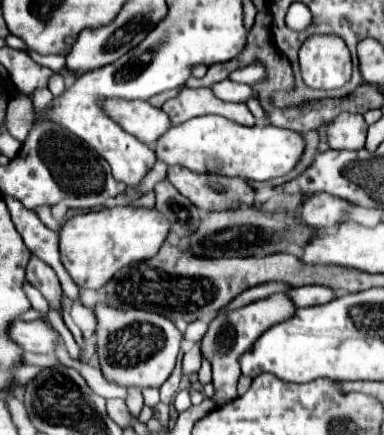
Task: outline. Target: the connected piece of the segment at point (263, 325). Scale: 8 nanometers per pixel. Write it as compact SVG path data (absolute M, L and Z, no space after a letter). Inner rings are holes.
M272 294L268 298L256 300L248 306L242 306L232 312L226 312L226 310L218 312L218 316L208 326L208 332L200 340L202 358L208 360L214 370L212 384L216 390L216 394L214 394L216 404L226 404L236 398L236 382L240 378L240 356L252 348L252 344L256 342L256 338L260 338L262 332L266 332L270 326L274 326L278 322L284 322L284 318L290 318L294 314L294 310L296 310L296 306L292 304L292 300L286 294ZM226 326L232 328L232 332L226 332Z

